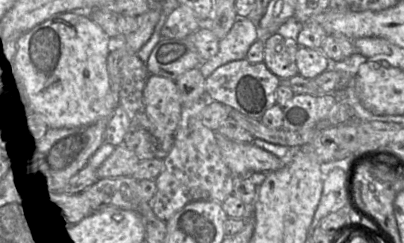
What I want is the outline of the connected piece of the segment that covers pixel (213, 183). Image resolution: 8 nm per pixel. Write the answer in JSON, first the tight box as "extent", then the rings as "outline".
{"extent":[151,98,234,222],"outline":[[[201,98],[191,106],[182,107],[174,144],[164,158],[163,171],[155,179],[157,191],[151,200],[151,206],[154,214],[164,222],[188,203],[215,201],[222,204],[233,194],[234,175],[222,159],[216,132],[202,122],[202,111],[208,101],[207,98]]]}

